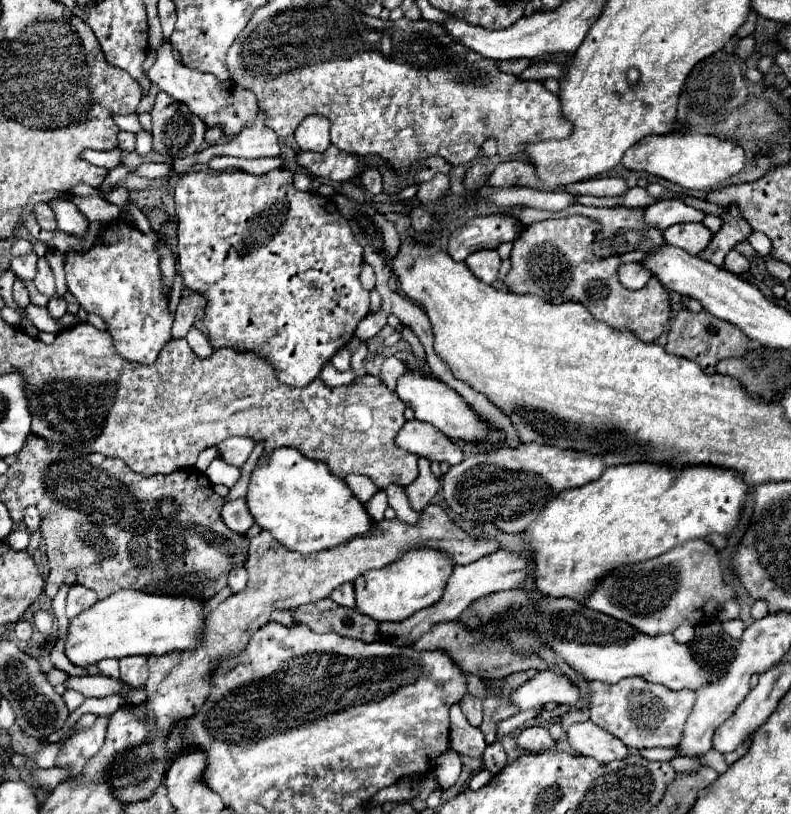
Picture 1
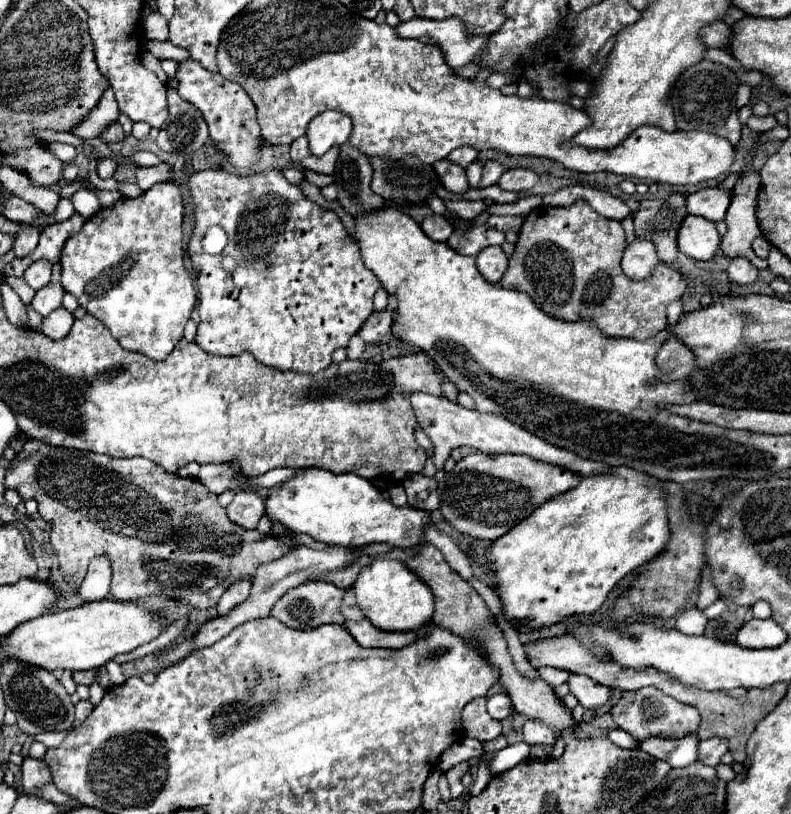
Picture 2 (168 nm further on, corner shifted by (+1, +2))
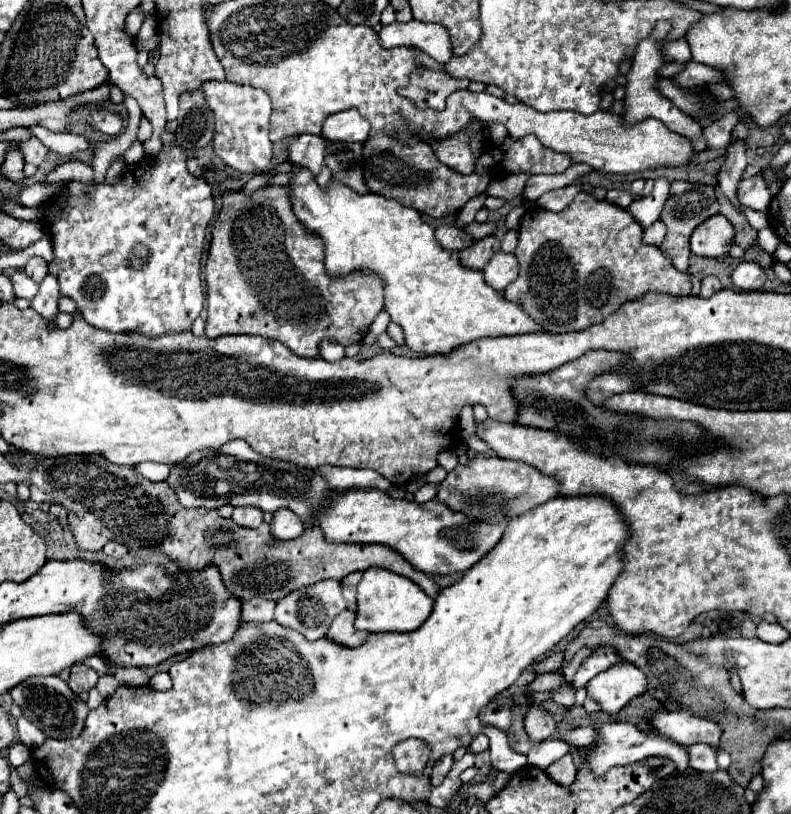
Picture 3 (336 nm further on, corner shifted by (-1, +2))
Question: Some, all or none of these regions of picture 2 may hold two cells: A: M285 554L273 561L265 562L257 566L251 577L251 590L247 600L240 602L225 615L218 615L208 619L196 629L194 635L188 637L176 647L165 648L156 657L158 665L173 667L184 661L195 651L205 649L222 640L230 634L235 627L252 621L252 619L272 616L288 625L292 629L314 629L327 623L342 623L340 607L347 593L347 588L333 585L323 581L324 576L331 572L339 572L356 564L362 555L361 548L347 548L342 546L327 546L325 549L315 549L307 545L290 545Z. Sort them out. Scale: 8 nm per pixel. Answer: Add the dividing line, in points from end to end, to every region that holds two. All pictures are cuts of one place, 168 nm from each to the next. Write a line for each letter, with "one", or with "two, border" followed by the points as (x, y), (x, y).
A: two, border (322, 580), (318, 579), (303, 583), (288, 590), (271, 607), (270, 615)

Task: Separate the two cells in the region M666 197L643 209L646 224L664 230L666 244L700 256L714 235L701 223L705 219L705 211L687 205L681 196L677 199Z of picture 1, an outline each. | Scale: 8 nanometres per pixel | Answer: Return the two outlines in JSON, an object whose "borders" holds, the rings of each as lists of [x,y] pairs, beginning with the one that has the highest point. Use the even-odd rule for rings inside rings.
{"borders":[[[[681,196],[677,199],[665,199],[666,197],[643,209],[643,218],[648,226],[665,230],[672,225],[701,222],[705,219],[705,211],[687,205]]],[[[701,222],[681,223],[664,230],[666,244],[697,256],[709,246],[713,235]]]]}

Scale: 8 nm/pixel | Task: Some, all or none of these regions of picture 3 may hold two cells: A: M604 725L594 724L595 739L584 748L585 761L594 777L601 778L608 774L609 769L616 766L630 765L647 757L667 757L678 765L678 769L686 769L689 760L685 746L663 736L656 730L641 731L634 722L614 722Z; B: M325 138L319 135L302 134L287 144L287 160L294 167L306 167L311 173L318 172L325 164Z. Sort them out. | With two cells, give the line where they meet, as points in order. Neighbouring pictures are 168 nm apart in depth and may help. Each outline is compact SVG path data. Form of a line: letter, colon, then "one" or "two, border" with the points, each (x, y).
A: one
B: one

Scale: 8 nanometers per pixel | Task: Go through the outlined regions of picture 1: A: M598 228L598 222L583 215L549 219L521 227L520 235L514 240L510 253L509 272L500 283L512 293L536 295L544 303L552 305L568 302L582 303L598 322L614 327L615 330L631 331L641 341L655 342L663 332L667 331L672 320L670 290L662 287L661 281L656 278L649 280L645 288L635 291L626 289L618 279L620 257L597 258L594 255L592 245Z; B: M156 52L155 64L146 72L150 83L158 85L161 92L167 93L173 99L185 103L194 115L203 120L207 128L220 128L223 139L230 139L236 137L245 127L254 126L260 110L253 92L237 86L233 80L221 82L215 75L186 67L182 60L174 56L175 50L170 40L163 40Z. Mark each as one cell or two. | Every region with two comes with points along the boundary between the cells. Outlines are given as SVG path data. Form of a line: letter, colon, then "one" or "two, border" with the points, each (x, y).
A: one
B: one

